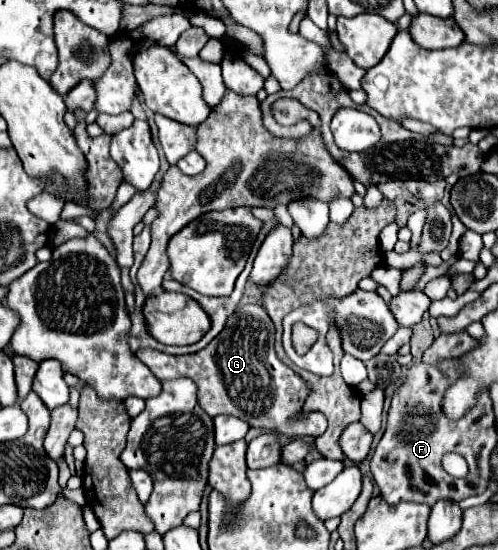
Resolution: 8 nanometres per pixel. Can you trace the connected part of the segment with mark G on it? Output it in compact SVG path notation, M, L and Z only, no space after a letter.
M260 305L238 307L228 319L220 337L198 353L168 355L156 349L138 349L136 357L160 379L190 377L198 385L200 407L210 415L232 415L244 419L250 427L276 431L284 435L318 437L326 429L322 413L302 415L308 387L300 375L288 369L274 351L274 325Z

